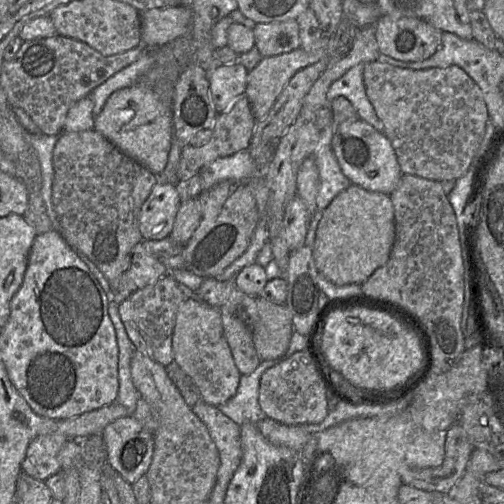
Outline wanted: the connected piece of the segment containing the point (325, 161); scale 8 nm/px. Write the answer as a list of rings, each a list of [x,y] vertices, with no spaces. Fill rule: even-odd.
[[[333,125],[320,130],[320,138],[313,152],[320,177],[317,209],[324,211],[331,201],[352,183],[343,174],[332,149]]]

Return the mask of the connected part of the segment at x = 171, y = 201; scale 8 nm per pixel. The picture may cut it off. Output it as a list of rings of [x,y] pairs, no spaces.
[[[157,181],[139,215],[139,230],[143,240],[161,240],[169,236],[180,204],[176,185]]]

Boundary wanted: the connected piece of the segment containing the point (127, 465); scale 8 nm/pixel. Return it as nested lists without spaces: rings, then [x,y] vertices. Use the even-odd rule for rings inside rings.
[[[132,416],[118,418],[101,432],[113,470],[133,485],[145,475],[154,452],[154,434]]]

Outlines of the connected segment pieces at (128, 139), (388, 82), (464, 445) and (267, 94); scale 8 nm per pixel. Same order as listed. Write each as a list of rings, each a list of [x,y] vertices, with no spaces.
[[[140,82],[118,89],[108,97],[102,111],[95,117],[94,129],[157,176],[167,164],[171,147],[172,114],[169,99]]]
[[[375,60],[365,64],[363,80],[366,95],[383,122],[383,133],[395,150],[402,174],[441,182],[457,180],[467,173],[484,138],[489,115],[480,87],[462,68],[452,65],[410,69]]]
[[[459,423],[445,432],[445,458],[437,467],[409,468],[403,471],[403,485],[448,494],[466,472],[474,447]]]
[[[301,47],[288,53],[276,56],[262,57],[255,68],[247,75],[245,96],[247,97],[253,115],[258,121],[264,120],[264,116],[272,109],[275,101],[281,94],[288,81],[302,68],[317,62],[323,54],[312,54]]]

